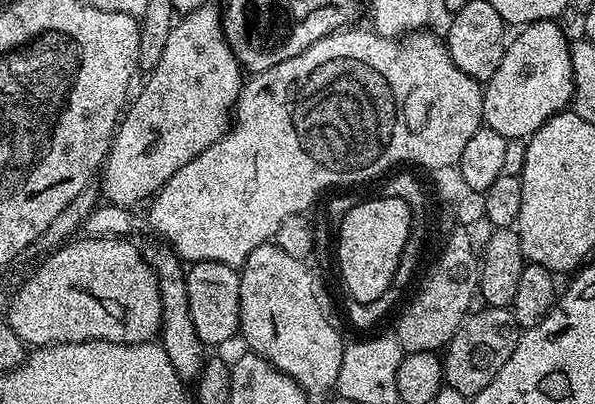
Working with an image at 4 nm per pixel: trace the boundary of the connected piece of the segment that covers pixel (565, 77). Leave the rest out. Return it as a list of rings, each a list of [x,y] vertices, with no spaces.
[[[546,19],[532,22],[523,27],[513,41],[507,43],[501,64],[494,76],[484,86],[483,123],[492,131],[498,132],[509,140],[524,140],[538,130],[546,119],[561,113],[573,101],[575,86],[573,84],[572,51],[569,39],[566,40],[557,21]]]

